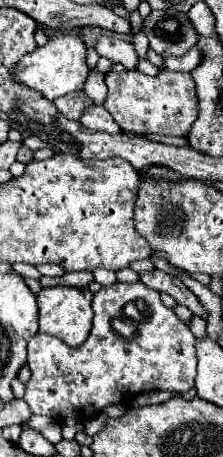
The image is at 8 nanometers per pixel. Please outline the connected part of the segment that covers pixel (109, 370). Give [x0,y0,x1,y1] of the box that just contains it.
[24,282,196,422]

